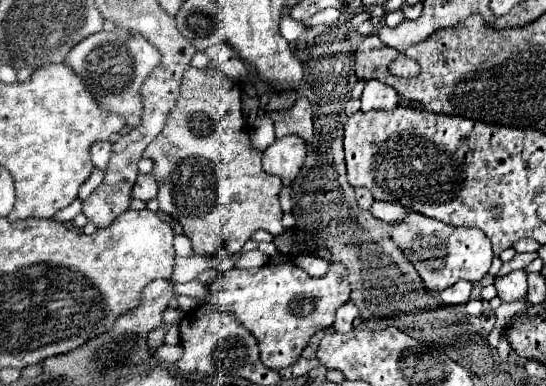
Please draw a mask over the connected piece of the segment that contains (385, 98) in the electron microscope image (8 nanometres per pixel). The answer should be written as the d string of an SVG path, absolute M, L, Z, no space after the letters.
M368 80L366 88L362 92L362 112L368 110L392 110L398 106L400 96L398 92L394 92L394 88L390 88L388 84L382 84L380 80Z

